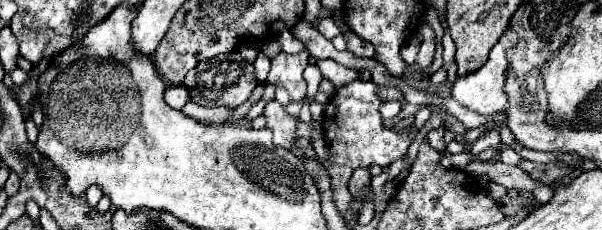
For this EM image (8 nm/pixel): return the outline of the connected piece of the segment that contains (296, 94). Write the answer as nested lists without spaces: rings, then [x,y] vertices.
[[[300,51],[296,55],[278,53],[272,59],[272,67],[270,67],[266,83],[286,87],[292,101],[304,99],[305,80],[302,73],[304,73],[304,68],[308,65],[309,57],[308,51]]]

